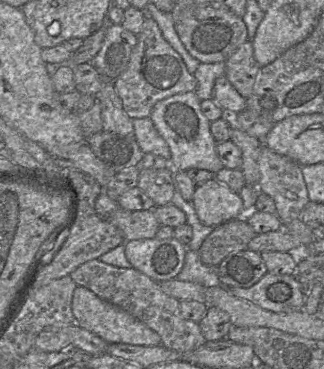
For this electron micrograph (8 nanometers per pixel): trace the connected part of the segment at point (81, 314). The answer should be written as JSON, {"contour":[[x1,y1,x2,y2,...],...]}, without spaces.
{"contour":[[77,286,72,298,72,312,75,323,99,336,107,343,130,344,139,346,159,346,161,345,160,336,141,321,124,311,120,307,100,299,89,289]]}

